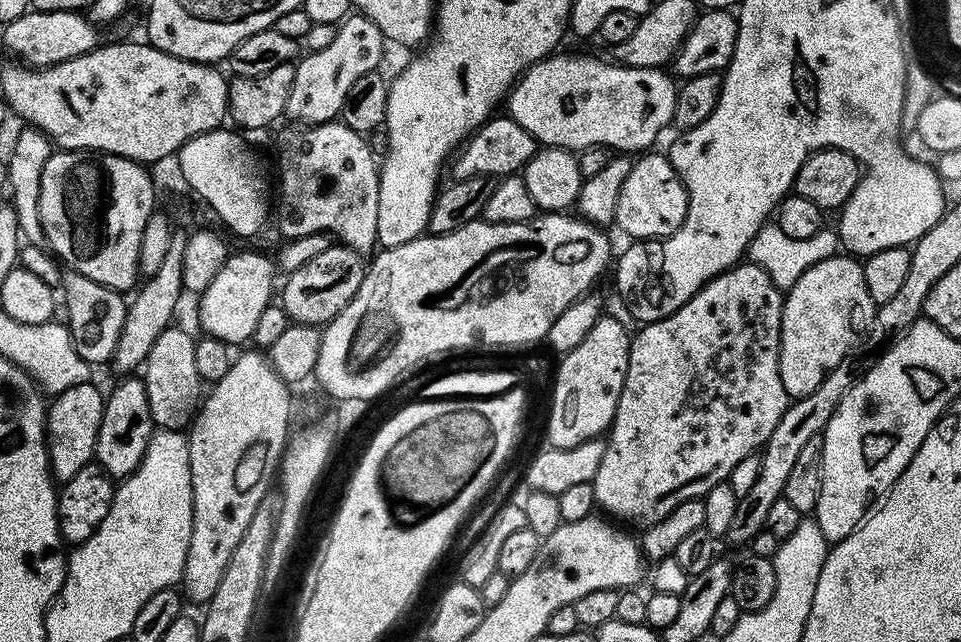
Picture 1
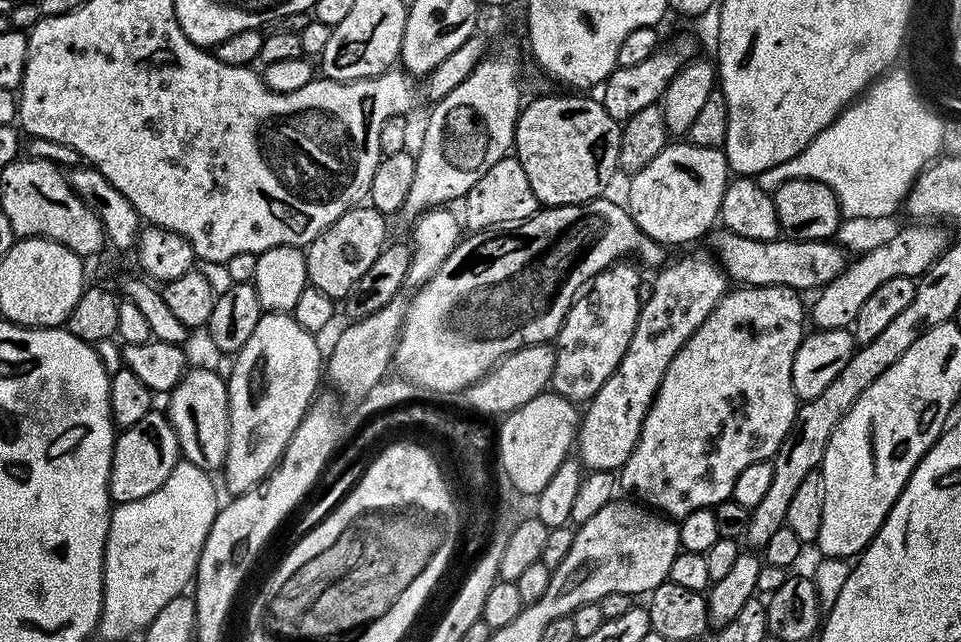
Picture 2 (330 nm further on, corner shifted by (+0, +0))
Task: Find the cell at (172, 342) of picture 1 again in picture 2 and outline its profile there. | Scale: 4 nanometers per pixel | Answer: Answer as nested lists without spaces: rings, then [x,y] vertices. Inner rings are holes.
[[[189,367],[167,400],[166,415],[174,426],[174,434],[178,434],[183,459],[209,474],[219,473],[224,467],[230,446],[228,386],[225,377],[208,368]]]

